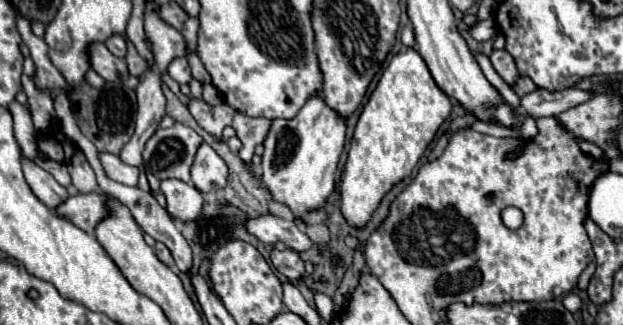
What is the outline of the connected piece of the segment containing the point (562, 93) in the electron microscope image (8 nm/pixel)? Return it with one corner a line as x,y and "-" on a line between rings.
569,88
569,90
559,90
559,92
549,92
549,90
535,90
529,92
521,98
521,104
517,108
513,108
515,116
529,116
533,120
543,118
543,116
557,116
581,102
585,102
591,94
577,90
577,88

